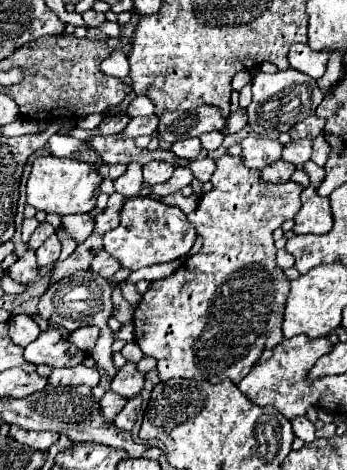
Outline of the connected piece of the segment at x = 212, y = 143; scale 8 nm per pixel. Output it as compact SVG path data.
M208 132L208 134L200 136L200 142L202 142L202 148L204 150L216 150L216 148L222 146L224 134L222 132Z

